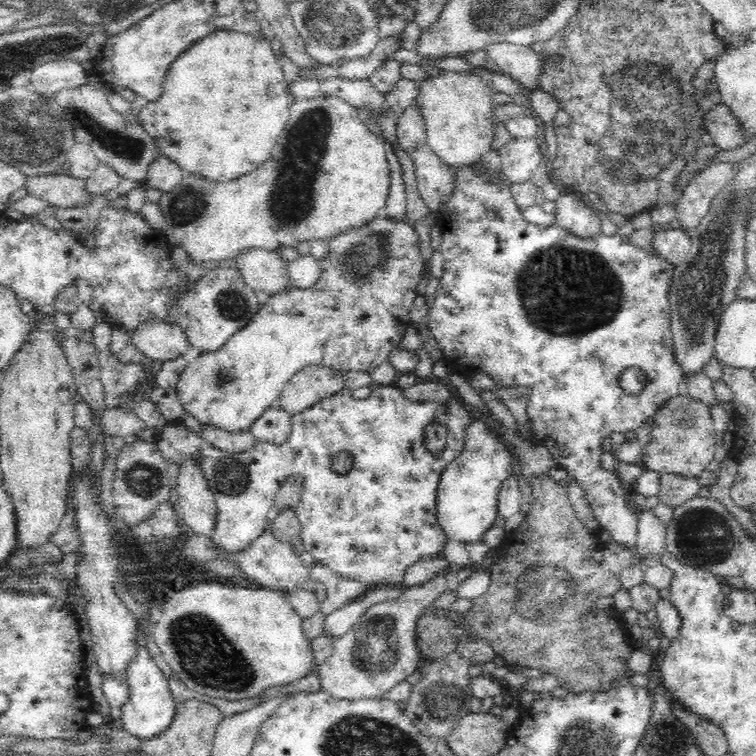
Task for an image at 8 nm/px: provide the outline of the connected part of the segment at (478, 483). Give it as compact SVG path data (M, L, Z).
M480 419L468 427L467 443L459 458L443 472L438 491L438 520L448 539L482 541L499 515L499 490L511 474L510 452L500 438Z

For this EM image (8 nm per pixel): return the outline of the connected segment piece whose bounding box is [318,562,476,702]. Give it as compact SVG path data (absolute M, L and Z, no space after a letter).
M471 562L470 564L462 567L452 567L452 568L445 568L443 570L443 573L437 573L435 576L433 576L428 582L413 586L413 587L407 587L402 589L401 595L399 597L394 598L394 600L384 600L380 601L380 603L377 603L376 605L372 605L368 609L365 610L364 615L359 619L358 623L355 626L352 626L348 632L346 632L342 637L340 637L337 642L336 646L334 646L334 653L332 656L328 657L327 659L324 659L321 663L319 663L319 669L318 669L318 677L320 679L321 683L321 690L323 692L326 692L330 695L332 695L334 698L337 698L338 700L347 700L350 702L359 702L359 700L382 700L387 698L387 694L394 690L394 688L400 686L400 684L406 682L406 679L411 674L414 674L414 672L420 672L423 670L423 665L427 661L426 658L423 657L422 652L420 651L420 648L418 646L418 638L417 638L417 621L418 618L425 614L427 611L430 611L430 608L432 608L432 605L436 603L436 601L446 593L456 593L456 588L466 580L466 578L470 578L472 574L474 574L474 564L476 562Z

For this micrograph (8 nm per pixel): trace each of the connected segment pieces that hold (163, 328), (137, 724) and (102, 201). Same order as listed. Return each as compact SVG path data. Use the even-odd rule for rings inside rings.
M140 320L130 332L129 344L153 360L170 360L189 349L181 327L158 320Z
M143 638L143 641L140 642L140 656L131 664L131 671L126 675L132 692L130 700L121 708L123 729L141 742L154 740L170 728L171 724L175 722L178 704L174 701L173 692L169 688L169 679L160 672L160 668L149 657L149 652L144 646L145 643Z
M97 196L92 202L92 208L83 210L61 210L55 208L54 220L58 220L63 230L72 232L76 240L82 243L85 250L92 251L96 248L96 235L99 233L99 222L102 210L109 207L109 201L104 196Z

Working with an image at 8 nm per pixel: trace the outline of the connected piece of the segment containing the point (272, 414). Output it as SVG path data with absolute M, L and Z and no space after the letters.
M278 404L256 420L251 431L260 442L283 446L291 439L292 414Z

